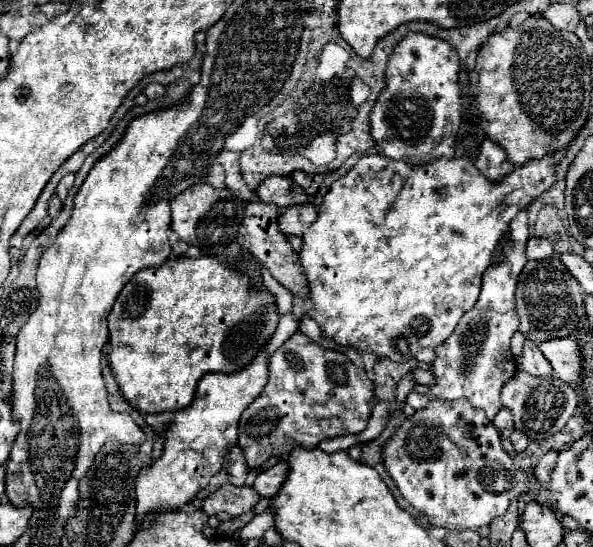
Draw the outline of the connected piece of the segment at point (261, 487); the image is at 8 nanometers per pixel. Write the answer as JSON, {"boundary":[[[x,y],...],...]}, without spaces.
{"boundary":[[[279,462],[271,468],[267,468],[265,472],[261,472],[255,482],[253,482],[253,490],[261,496],[261,498],[269,498],[277,494],[277,488],[281,484],[281,480],[285,478],[285,462]]]}

